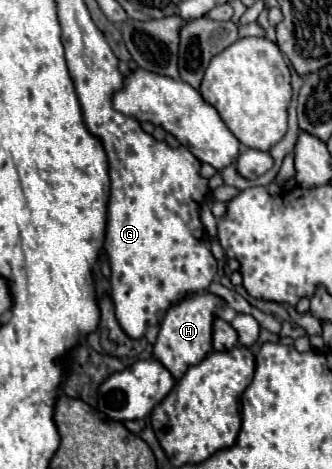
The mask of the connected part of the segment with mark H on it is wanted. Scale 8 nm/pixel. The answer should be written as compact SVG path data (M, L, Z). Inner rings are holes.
M202 291L182 297L166 311L164 321L160 323L158 339L154 343L154 357L164 363L164 367L174 375L174 379L180 379L188 367L200 363L212 351L212 323L220 307L224 307L222 297L210 291Z

